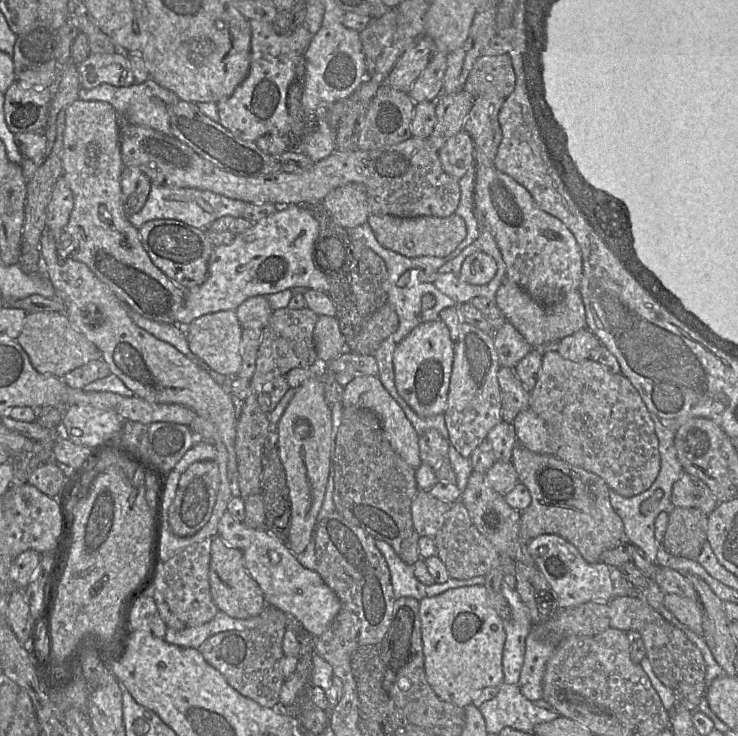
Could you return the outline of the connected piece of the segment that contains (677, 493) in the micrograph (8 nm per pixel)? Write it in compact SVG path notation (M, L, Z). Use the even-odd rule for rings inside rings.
M685 472L673 485L671 503L674 507L697 508L708 516L719 502L702 480Z

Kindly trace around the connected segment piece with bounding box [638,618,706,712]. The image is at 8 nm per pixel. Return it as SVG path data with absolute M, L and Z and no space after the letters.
M659 619L644 626L638 635L642 638L646 658L658 679L672 690L682 705L690 711L697 710L701 697L706 693L706 666L700 649L678 627Z

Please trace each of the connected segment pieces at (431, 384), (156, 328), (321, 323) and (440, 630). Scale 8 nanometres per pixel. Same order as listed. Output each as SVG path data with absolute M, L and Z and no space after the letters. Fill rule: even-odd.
M440 318L417 325L395 349L396 388L419 416L431 417L446 411L453 360L454 346L450 330Z
M127 307L131 320L140 328L152 334L157 339L167 342L179 350L189 359L198 362L204 368L205 365L191 352L186 340L184 327L177 324L166 324L150 320Z
M320 315L313 330L318 362L325 364L347 350L347 341L340 331L339 321L333 316Z
M484 585L449 589L419 601L424 670L439 699L464 708L484 688L503 683L502 655L506 634L502 619L488 602Z

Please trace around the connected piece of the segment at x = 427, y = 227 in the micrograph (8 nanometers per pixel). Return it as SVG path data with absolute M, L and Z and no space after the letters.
M370 213L367 223L383 247L410 258L419 256L445 257L457 248L467 234L465 221L456 213L448 217L422 216L416 218L399 218Z

